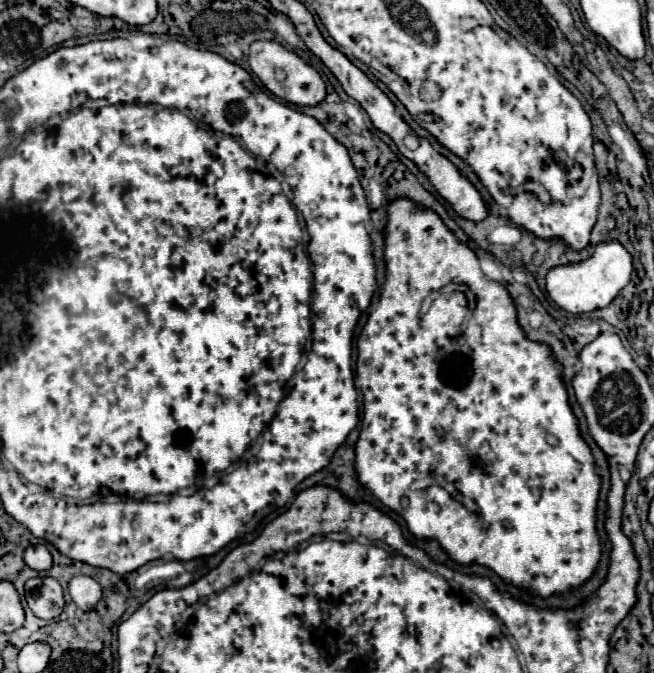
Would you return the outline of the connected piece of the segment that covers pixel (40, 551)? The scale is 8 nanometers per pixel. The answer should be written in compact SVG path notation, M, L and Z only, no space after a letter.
M38 544L38 546L28 546L26 552L24 552L24 562L26 562L30 568L42 572L42 570L48 570L48 568L52 566L52 556L50 556L48 548L42 546L42 544Z

